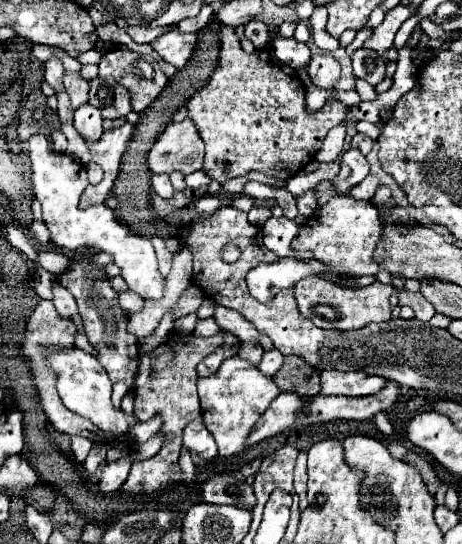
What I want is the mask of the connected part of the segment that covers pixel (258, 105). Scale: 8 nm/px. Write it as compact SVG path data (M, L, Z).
M224 26L220 30L218 66L212 72L210 82L202 90L198 90L186 104L188 116L194 118L198 132L206 144L204 172L216 182L246 176L250 172L262 172L266 176L288 180L310 160L314 160L328 130L344 120L348 107L339 100L330 98L318 112L306 110L305 86L302 83L298 74L290 66L284 66L280 60L262 56L260 52L246 54L234 34L234 28Z

